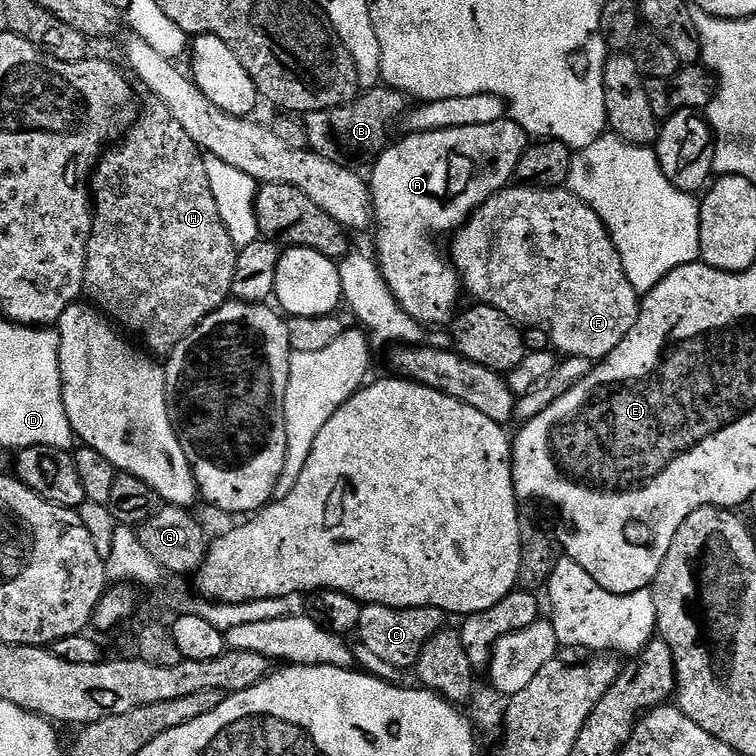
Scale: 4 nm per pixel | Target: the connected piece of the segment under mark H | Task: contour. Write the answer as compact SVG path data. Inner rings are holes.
M152 102L152 105L133 122L132 129L124 136L124 141L116 149L114 148L101 155L90 177L90 192L94 197L94 207L92 209L92 233L88 239L88 249L86 250L84 292L87 299L99 311L103 312L109 321L115 322L125 333L133 332L145 344L143 347L149 353L164 358L174 350L174 346L178 346L178 342L182 342L182 338L186 338L186 334L190 334L190 330L194 330L194 326L201 324L210 314L214 314L214 310L218 310L223 304L228 303L232 296L234 266L238 249L234 246L234 242L222 222L222 214L218 214L218 202L214 202L214 190L210 190L210 178L206 178L204 156L190 138L190 134L186 134L186 130L182 130L178 118L174 118L170 114L166 105Z

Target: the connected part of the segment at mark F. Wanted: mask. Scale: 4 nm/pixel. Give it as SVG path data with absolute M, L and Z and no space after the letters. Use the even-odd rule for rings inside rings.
M509 186L501 192L495 192L477 212L474 212L464 225L456 229L452 240L451 267L455 268L456 275L460 278L463 291L473 297L473 301L494 306L494 310L502 310L511 320L515 320L521 326L528 328L540 328L548 336L549 345L557 353L565 357L577 356L593 362L603 361L630 334L635 326L640 313L641 297L630 286L630 278L626 278L626 270L622 270L622 258L610 238L608 228L598 218L598 214L586 202L579 200L567 187L562 188L529 188L527 186Z

